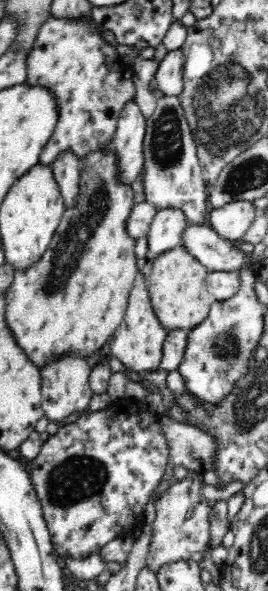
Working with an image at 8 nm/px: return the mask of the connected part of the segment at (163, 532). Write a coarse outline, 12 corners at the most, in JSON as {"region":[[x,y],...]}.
{"region":[[189,471],[155,502],[146,560],[195,557],[210,539],[203,473]]}

